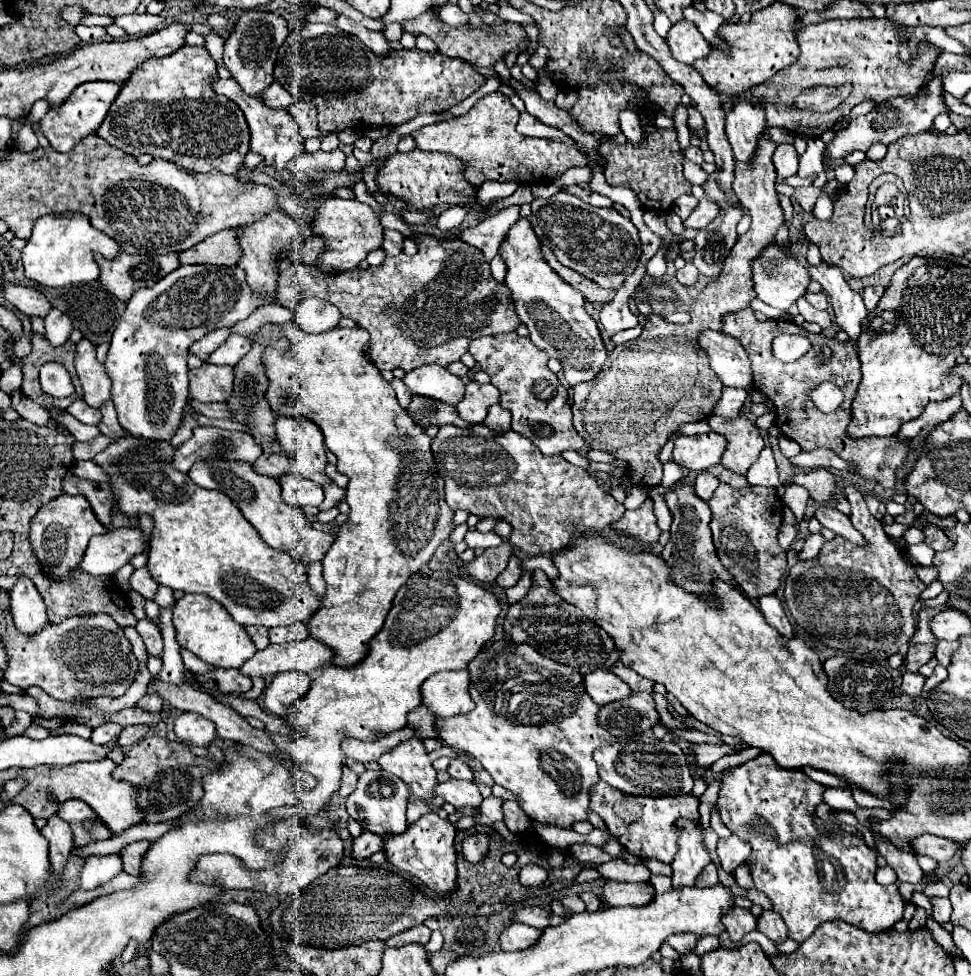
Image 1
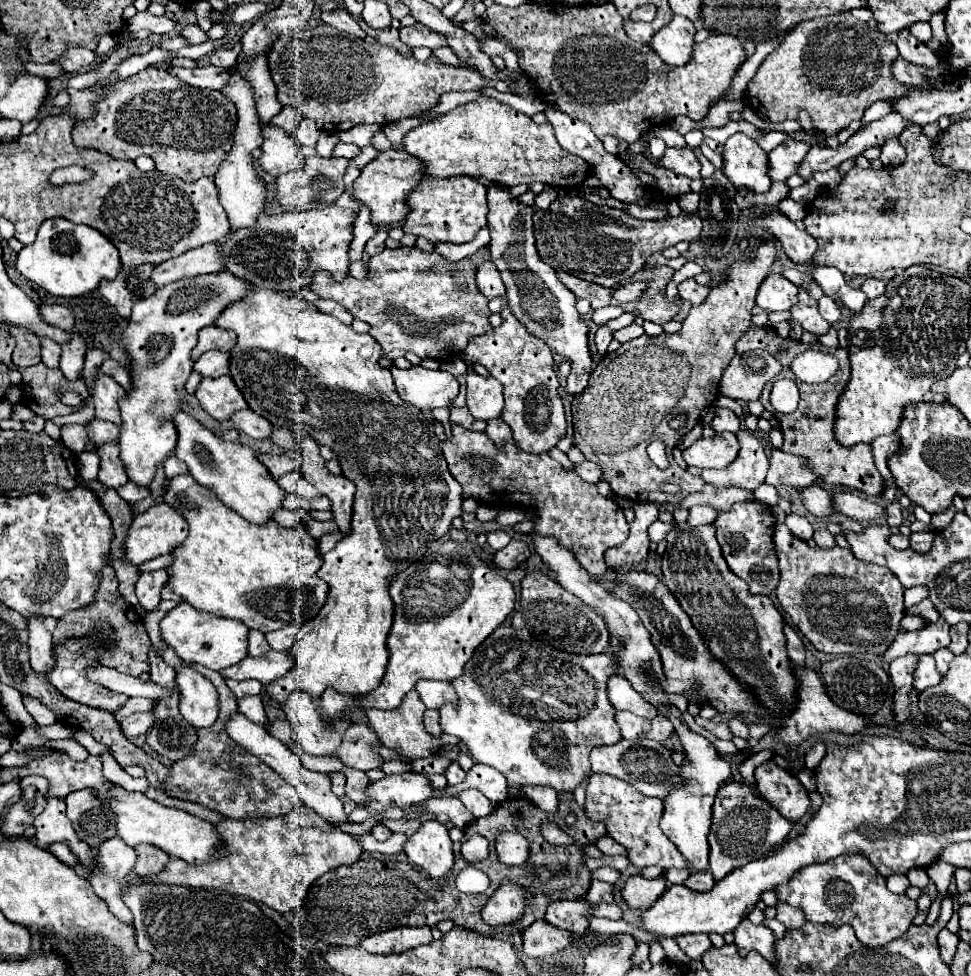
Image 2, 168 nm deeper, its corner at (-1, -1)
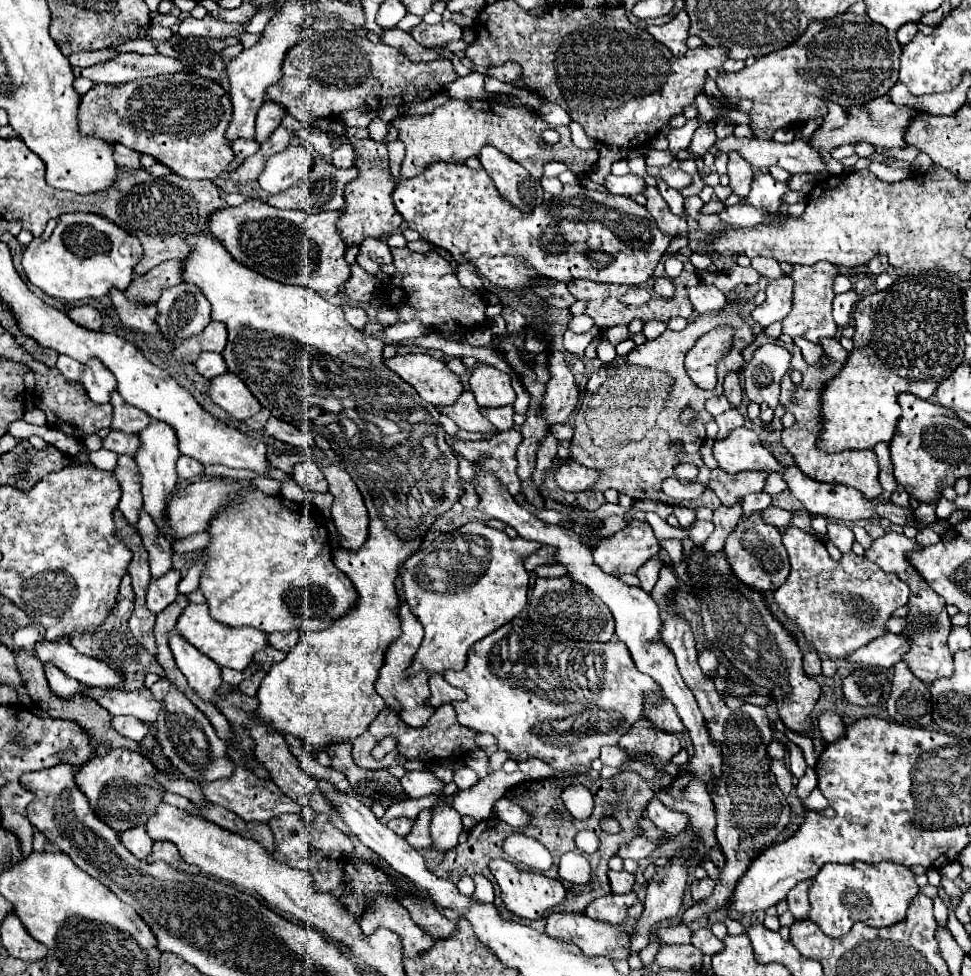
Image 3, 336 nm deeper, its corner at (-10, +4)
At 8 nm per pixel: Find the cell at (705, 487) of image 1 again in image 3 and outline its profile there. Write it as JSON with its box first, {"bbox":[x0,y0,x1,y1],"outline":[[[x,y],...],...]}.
{"bbox":[688,519,714,545],"outline":[[[696,519],[694,525],[688,529],[688,537],[690,537],[694,543],[702,545],[712,531],[714,531],[714,523],[712,523],[712,521],[700,521],[700,519]]]}

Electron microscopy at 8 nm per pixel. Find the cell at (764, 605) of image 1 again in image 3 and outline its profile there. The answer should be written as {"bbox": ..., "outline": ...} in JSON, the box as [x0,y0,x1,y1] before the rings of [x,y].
{"bbox":[804,651,820,677],"outline":[[[810,651],[810,653],[804,653],[804,671],[806,675],[814,677],[820,673],[820,657],[816,651]]]}

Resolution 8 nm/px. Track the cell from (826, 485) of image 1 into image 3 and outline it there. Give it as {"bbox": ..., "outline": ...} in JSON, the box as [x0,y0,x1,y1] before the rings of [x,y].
{"bbox":[914,503,936,523],"outline":[[[920,503],[920,507],[914,509],[914,515],[918,515],[918,519],[924,521],[924,523],[932,523],[936,519],[935,510],[935,504]]]}

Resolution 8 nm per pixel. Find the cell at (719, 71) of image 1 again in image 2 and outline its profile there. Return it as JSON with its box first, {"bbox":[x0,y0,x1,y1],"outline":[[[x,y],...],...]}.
{"bbox":[487,2,745,144],"outline":[[[533,2],[521,4],[517,8],[493,4],[487,8],[487,22],[499,38],[513,44],[513,48],[519,52],[519,66],[535,82],[539,98],[571,118],[589,122],[599,140],[603,140],[605,136],[615,136],[631,144],[647,134],[653,126],[661,126],[663,122],[679,114],[689,116],[695,122],[703,120],[703,116],[709,112],[709,106],[729,90],[733,74],[745,62],[745,50],[735,36],[715,34],[705,42],[695,44],[693,56],[685,66],[669,66],[657,56],[657,52],[653,52],[649,44],[633,42],[625,34],[623,18],[611,2],[589,6]]]}

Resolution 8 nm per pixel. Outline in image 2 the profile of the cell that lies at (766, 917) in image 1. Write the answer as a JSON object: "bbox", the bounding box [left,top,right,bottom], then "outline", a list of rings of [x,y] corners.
{"bbox":[777,902,805,928],"outline":[[[777,902],[777,920],[783,922],[787,928],[799,928],[801,924],[805,924],[805,916],[801,912],[801,908],[797,906],[791,906],[791,904],[783,904],[783,902]]]}

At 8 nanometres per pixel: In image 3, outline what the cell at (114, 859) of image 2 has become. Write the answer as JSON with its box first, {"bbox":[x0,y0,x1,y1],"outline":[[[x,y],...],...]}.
{"bbox":[120,827,154,859],"outline":[[[134,827],[134,829],[130,829],[130,831],[120,833],[120,841],[122,841],[122,845],[124,845],[134,857],[138,857],[138,859],[146,859],[146,857],[150,855],[152,843],[154,843],[154,841],[146,835],[144,827]]]}

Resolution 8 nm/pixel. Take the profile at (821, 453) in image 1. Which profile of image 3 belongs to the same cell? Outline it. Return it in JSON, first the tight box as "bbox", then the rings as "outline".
{"bbox":[764,473,786,495],"outline":[[[772,473],[772,475],[768,475],[766,487],[764,487],[766,493],[776,495],[776,493],[782,493],[784,489],[786,489],[786,481],[782,479],[782,473]]]}

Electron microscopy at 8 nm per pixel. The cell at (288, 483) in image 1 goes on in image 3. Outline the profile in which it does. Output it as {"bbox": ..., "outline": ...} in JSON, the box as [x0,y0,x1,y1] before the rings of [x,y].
{"bbox":[294,461,328,493],"outline":[[[314,461],[298,463],[294,467],[294,479],[304,491],[318,491],[318,493],[328,491],[328,483],[326,483],[324,475],[320,473],[320,469],[318,469],[318,465]]]}

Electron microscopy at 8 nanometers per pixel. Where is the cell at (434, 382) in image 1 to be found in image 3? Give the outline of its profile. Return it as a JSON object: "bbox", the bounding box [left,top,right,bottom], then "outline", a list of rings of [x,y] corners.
{"bbox":[386,353,464,405],"outline":[[[428,353],[396,355],[386,359],[386,365],[432,405],[452,405],[464,391],[460,375],[450,371],[444,361]]]}

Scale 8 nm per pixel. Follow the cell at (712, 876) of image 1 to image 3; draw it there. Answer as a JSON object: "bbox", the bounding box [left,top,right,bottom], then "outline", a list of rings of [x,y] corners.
{"bbox":[690,877,714,901],"outline":[[[706,877],[706,879],[694,879],[690,883],[690,891],[692,891],[692,899],[694,901],[704,901],[706,897],[712,895],[712,889],[714,889],[714,879]]]}

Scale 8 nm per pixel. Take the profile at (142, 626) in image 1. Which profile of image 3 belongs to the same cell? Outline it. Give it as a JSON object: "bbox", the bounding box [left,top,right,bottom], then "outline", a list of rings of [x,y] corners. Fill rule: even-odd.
{"bbox":[156,683,234,781],"outline":[[[170,683],[170,689],[162,703],[164,703],[164,707],[160,709],[158,719],[156,719],[156,735],[158,735],[156,739],[162,747],[164,757],[168,757],[170,763],[192,781],[200,781],[200,779],[214,781],[220,777],[228,777],[234,769],[234,763],[230,763],[230,759],[226,757],[226,743],[216,735],[208,717],[202,711],[198,711],[198,707],[174,683]],[[192,729],[198,729],[204,733],[208,749],[198,749],[194,745]]]}

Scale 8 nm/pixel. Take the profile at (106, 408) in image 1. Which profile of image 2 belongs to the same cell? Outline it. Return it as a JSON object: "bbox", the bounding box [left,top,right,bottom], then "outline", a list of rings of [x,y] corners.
{"bbox":[97,442,127,490],"outline":[[[111,442],[107,446],[103,446],[101,450],[97,450],[97,454],[101,456],[101,470],[99,470],[99,482],[101,484],[107,484],[109,488],[117,490],[119,486],[127,484],[127,474],[121,466],[121,460],[119,460],[119,448],[117,448],[117,442]]]}

